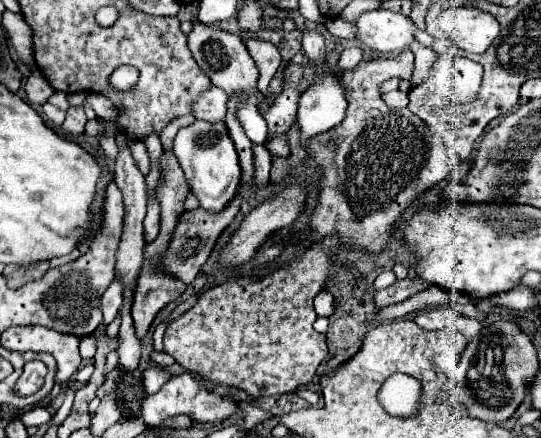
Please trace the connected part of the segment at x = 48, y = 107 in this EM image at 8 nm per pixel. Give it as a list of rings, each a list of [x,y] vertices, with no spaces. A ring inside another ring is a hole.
[[[45,103],[45,105],[43,105],[43,111],[45,111],[45,117],[47,117],[53,125],[61,125],[61,123],[65,121],[65,111],[59,109],[59,107],[55,107],[55,105],[51,105],[51,103]]]

